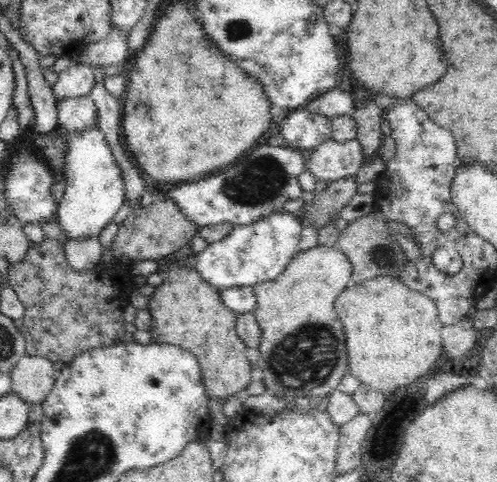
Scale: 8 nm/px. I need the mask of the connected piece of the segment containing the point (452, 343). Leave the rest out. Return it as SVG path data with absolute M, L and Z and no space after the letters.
M466 317L456 324L443 326L441 337L446 356L452 360L460 360L470 353L477 342L476 330L474 317Z

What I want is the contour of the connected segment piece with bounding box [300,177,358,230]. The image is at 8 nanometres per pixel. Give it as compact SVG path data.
M348 177L329 183L319 193L315 192L313 201L300 213L303 226L312 225L319 230L334 218L341 217L342 208L356 196L357 185L355 177Z

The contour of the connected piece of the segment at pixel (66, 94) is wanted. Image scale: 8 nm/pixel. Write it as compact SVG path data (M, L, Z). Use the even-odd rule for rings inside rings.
M72 60L53 86L56 104L75 97L89 97L94 90L93 86L96 86L94 71Z

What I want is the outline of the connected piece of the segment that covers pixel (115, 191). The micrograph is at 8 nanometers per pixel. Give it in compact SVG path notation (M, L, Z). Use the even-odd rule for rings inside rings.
M58 126L55 131L58 131L58 141L66 141L68 147L64 162L66 168L62 173L66 180L65 193L57 210L60 229L70 240L82 242L86 238L96 238L114 221L116 212L127 199L122 171L114 161L104 133L100 129L74 132Z

